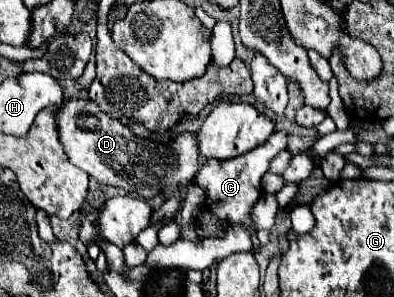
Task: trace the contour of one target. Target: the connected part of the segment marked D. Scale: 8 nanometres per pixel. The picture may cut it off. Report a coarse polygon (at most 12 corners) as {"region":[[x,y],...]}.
{"region":[[90,98],[56,106],[60,144],[102,184],[150,200],[188,186],[198,142],[140,140]]}

